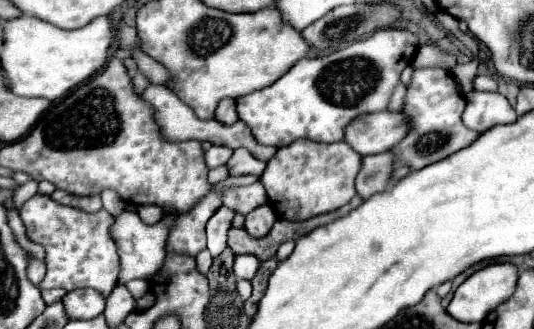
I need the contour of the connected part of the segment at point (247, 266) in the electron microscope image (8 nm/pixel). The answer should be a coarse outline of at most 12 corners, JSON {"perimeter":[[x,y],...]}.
{"perimeter":[[238,254],[234,274],[252,280],[260,260],[254,254]]}

